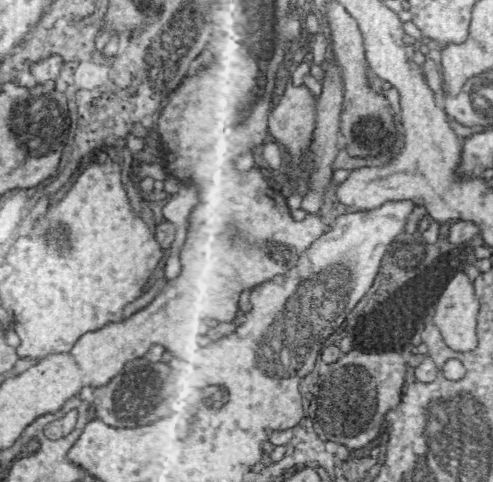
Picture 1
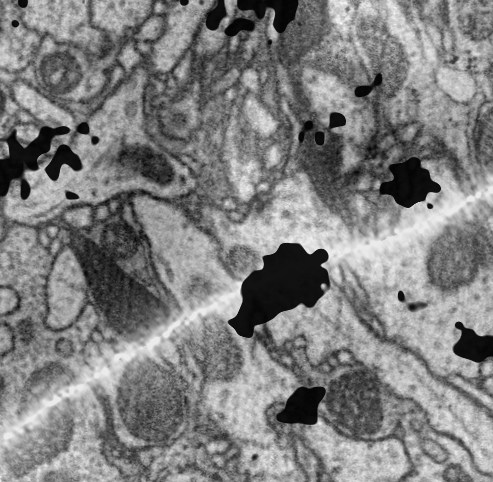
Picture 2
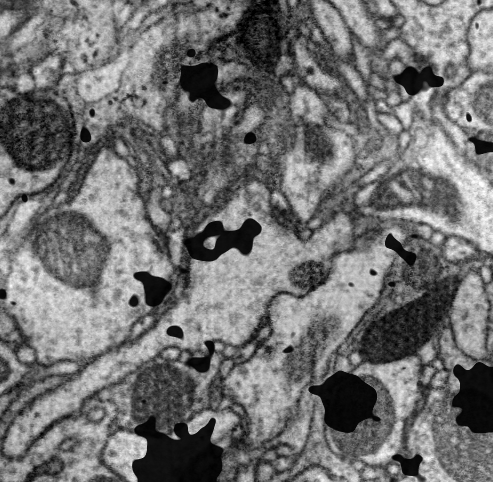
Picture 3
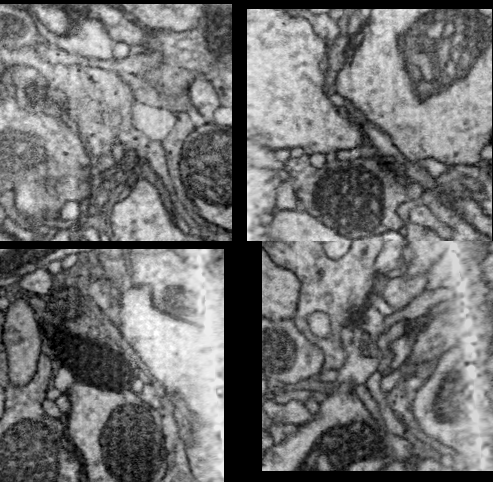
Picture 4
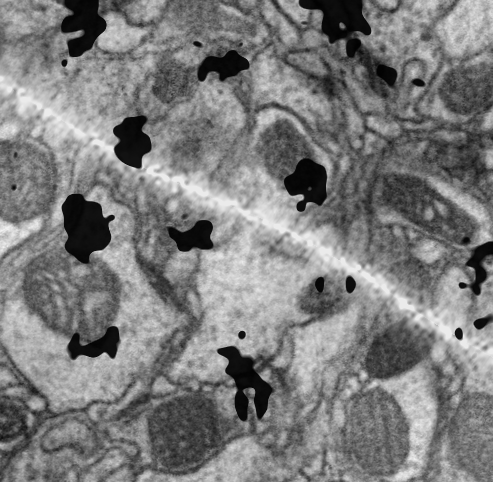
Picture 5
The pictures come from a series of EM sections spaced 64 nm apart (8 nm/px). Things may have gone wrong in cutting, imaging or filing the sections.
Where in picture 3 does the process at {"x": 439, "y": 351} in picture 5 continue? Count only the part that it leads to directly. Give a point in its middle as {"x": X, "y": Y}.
{"x": 428, "y": 352}

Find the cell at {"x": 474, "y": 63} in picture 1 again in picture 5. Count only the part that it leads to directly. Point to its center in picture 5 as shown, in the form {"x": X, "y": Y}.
{"x": 476, "y": 23}

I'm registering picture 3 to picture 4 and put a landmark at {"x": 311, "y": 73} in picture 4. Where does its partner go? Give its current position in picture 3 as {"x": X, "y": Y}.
{"x": 203, "y": 268}

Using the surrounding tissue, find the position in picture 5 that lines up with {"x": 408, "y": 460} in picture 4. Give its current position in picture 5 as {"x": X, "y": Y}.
{"x": 343, "y": 220}

